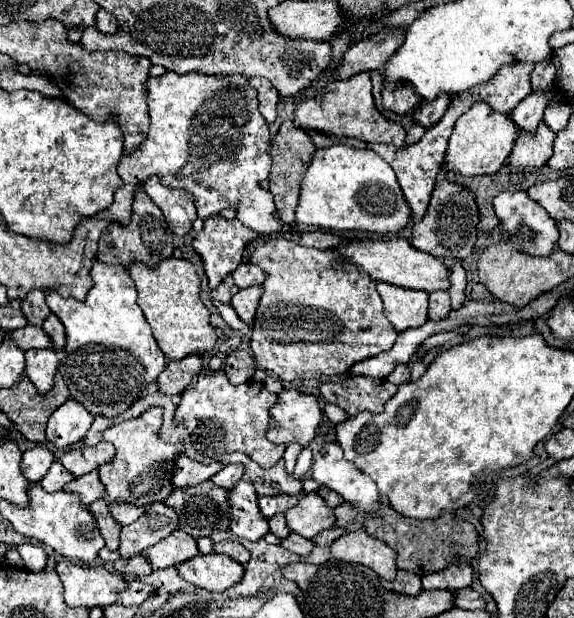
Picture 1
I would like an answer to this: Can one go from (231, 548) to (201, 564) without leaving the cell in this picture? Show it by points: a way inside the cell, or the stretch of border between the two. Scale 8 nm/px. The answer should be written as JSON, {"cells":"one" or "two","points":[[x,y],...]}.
{"cells":"two","points":[[214,553],[231,556],[233,560],[236,560],[237,562],[239,562],[239,564],[245,566]]}

